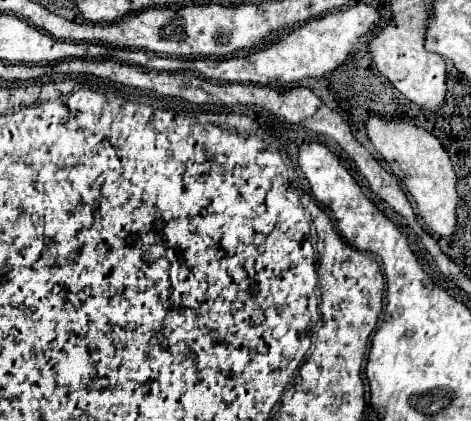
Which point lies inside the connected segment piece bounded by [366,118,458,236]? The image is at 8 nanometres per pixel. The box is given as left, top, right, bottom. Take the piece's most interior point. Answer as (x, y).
(415, 156)

